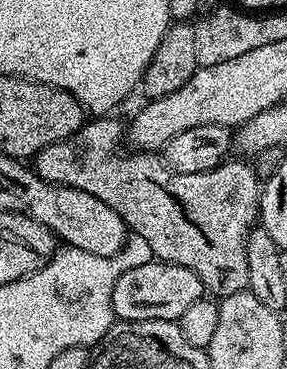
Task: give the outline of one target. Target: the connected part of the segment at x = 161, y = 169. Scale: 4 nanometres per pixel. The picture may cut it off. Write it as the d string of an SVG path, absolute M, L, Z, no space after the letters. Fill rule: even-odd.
M94 116L82 123L80 129L75 134L68 136L64 140L60 140L56 144L48 144L48 148L44 148L39 154L34 155L32 159L32 168L44 180L48 180L54 184L67 186L68 188L80 188L80 192L89 192L91 196L96 196L96 200L104 200L104 204L108 204L108 208L112 208L124 220L127 231L130 234L139 234L144 236L144 240L148 240L148 248L152 248L154 258L159 262L171 262L180 268L188 268L192 272L196 272L196 276L200 276L203 287L211 295L217 296L219 299L232 296L236 292L247 289L250 281L248 280L248 252L246 244L250 241L250 232L255 229L256 223L259 221L258 216L258 195L260 193L260 179L257 170L249 161L233 162L227 160L218 167L217 170L209 170L203 174L181 174L176 172L157 153L154 152L129 152L118 150L118 145L124 142L124 126L117 122L114 116Z

